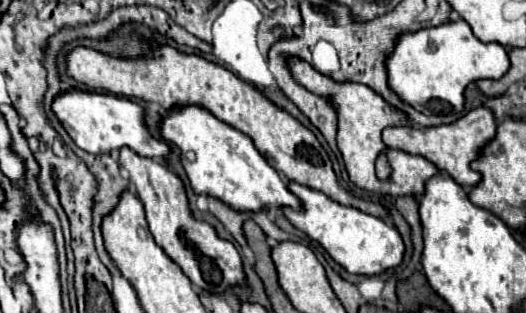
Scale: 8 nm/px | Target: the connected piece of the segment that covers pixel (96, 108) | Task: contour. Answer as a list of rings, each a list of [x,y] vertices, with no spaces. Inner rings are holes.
[[[71,90],[61,94],[53,102],[53,112],[61,120],[63,128],[69,132],[73,142],[91,154],[109,154],[127,146],[145,158],[167,158],[171,150],[165,140],[157,140],[149,132],[145,124],[145,110],[129,98],[121,98],[115,94]]]

